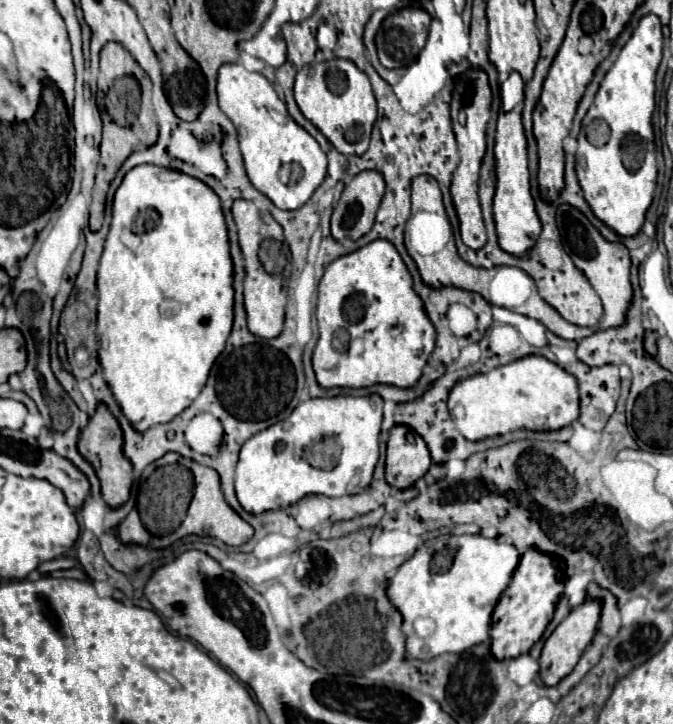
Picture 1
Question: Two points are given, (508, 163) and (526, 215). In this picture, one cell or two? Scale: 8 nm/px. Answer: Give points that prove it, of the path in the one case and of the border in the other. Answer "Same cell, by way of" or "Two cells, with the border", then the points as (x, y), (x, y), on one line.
Same cell, by way of (516, 188)

